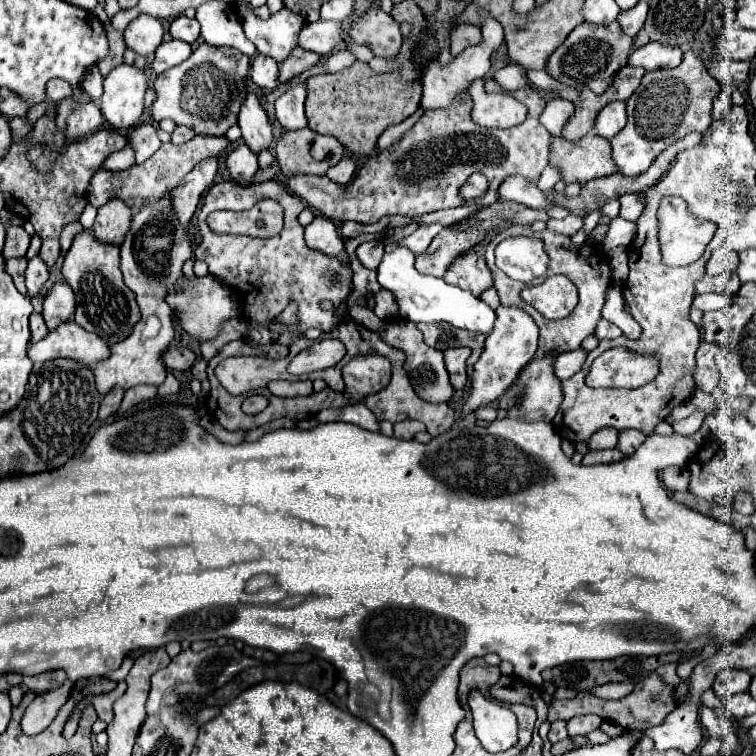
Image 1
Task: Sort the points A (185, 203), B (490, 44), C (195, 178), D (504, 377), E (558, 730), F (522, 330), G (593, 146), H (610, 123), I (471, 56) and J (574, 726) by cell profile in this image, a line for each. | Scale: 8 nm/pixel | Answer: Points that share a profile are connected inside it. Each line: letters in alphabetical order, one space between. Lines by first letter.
A C
B I
D F
E
G
H
J

